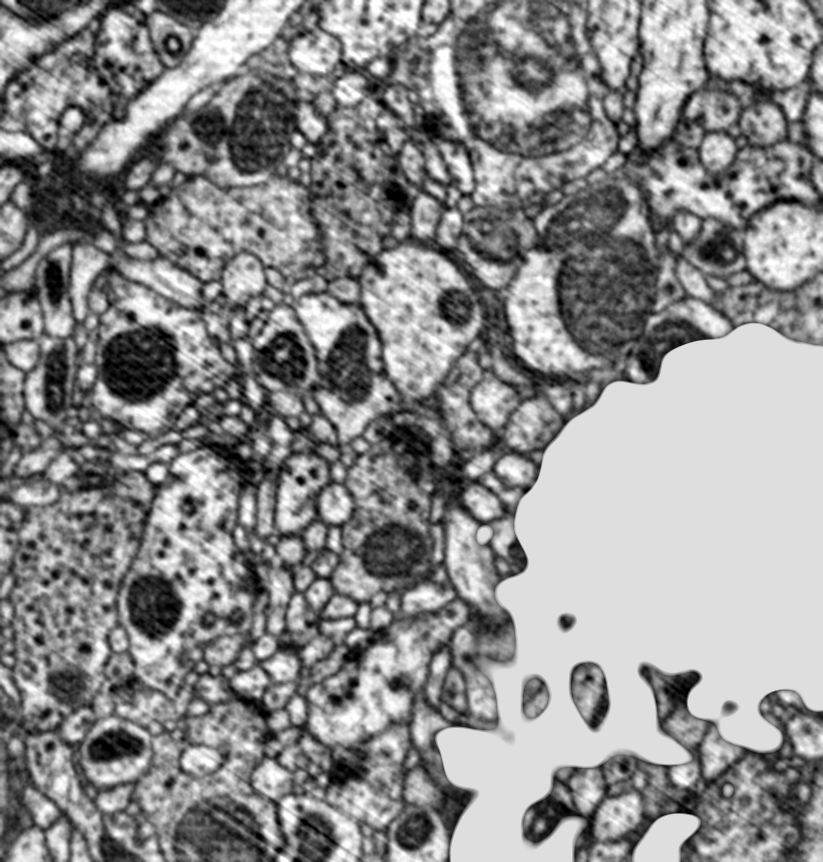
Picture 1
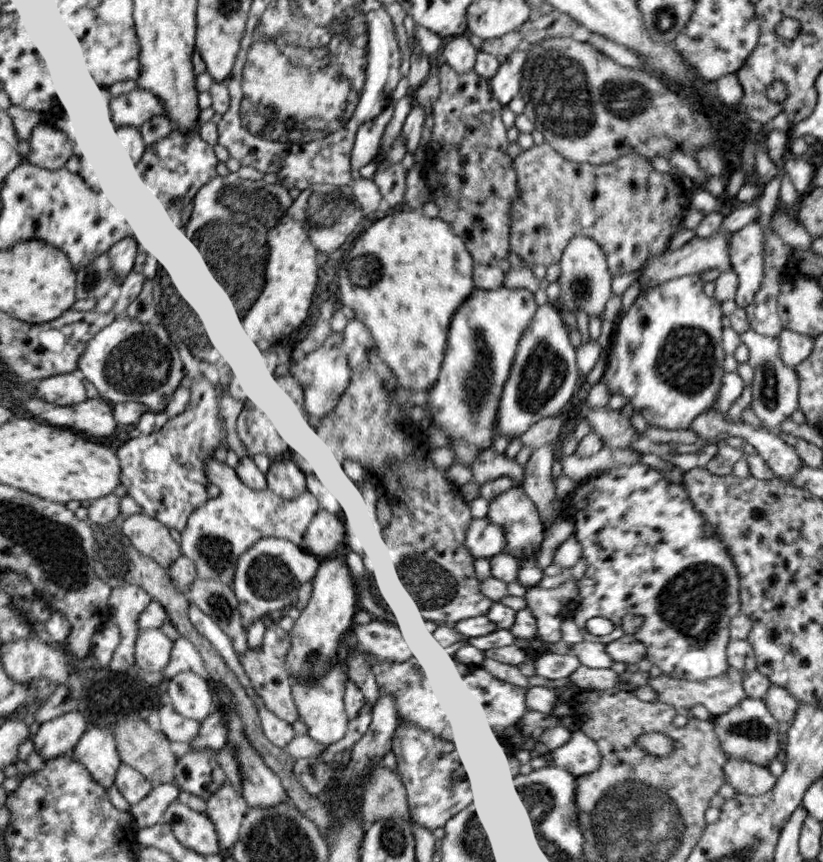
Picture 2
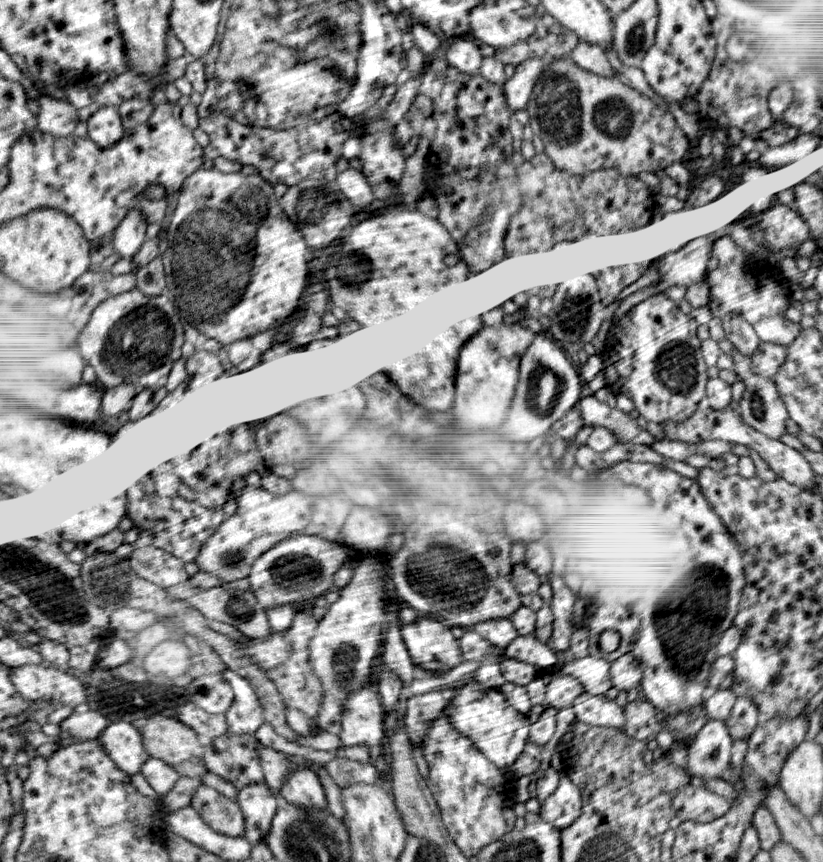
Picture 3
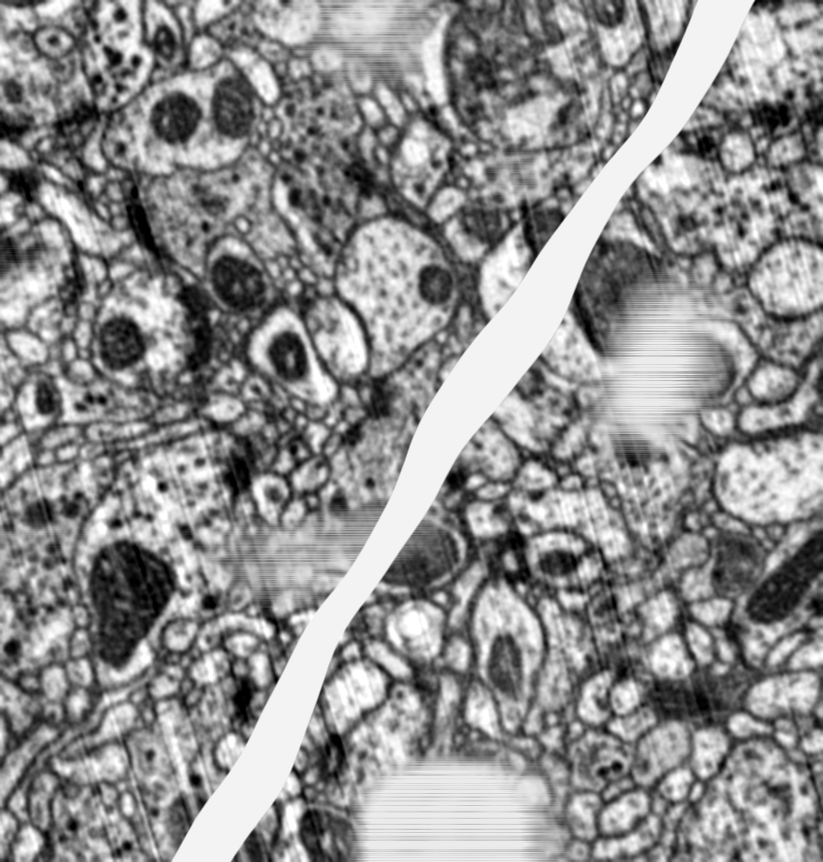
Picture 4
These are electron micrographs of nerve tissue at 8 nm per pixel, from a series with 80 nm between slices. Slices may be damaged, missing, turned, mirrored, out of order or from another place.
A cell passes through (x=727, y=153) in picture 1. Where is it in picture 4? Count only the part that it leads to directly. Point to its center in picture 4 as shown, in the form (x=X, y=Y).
(x=737, y=152)

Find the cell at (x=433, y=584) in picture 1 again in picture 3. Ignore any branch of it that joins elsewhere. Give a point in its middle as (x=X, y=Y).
(x=433, y=648)

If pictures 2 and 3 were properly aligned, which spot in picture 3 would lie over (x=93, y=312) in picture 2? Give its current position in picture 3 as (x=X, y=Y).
(x=100, y=279)

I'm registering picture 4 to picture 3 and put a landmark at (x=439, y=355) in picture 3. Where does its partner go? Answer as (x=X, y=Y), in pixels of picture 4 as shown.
(x=378, y=325)

